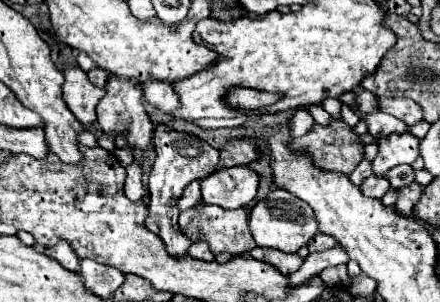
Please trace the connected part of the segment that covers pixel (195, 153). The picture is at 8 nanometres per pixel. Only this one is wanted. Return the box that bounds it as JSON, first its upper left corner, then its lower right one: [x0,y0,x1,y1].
[146,136,220,256]

